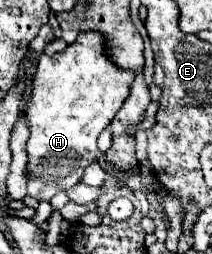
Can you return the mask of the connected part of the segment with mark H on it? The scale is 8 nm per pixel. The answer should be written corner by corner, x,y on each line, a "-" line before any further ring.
90,31
80,33
64,51
54,55
44,53
38,59
32,101
24,111
24,119
30,123
28,185
34,189
32,193
38,195
44,183
46,201
80,183
84,169
94,161
100,161
106,173
118,171
118,175
140,175
140,167
124,169
110,165
96,145
98,135
110,125
122,103
128,99
134,81
134,71
116,67
112,59
108,59
106,49
106,39
100,33

